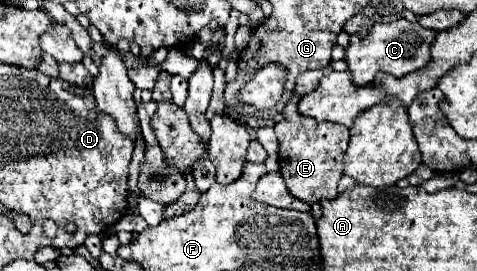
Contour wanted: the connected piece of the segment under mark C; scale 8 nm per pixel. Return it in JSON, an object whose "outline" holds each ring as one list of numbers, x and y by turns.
{"outline":[[399,19,395,23,375,23,375,27,371,27,371,33,365,37,351,35,351,43,345,49,345,59,349,63,349,71,353,73,353,83,369,85,379,71,403,77,411,71,423,69,427,63,431,63,431,43,435,41,435,35,437,31,421,27,407,19]]}

